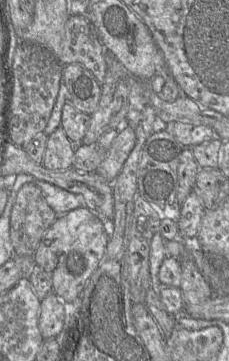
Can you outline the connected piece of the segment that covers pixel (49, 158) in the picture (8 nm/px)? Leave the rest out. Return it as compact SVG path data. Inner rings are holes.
M60 125L48 136L42 165L49 170L66 170L72 167L75 148Z

